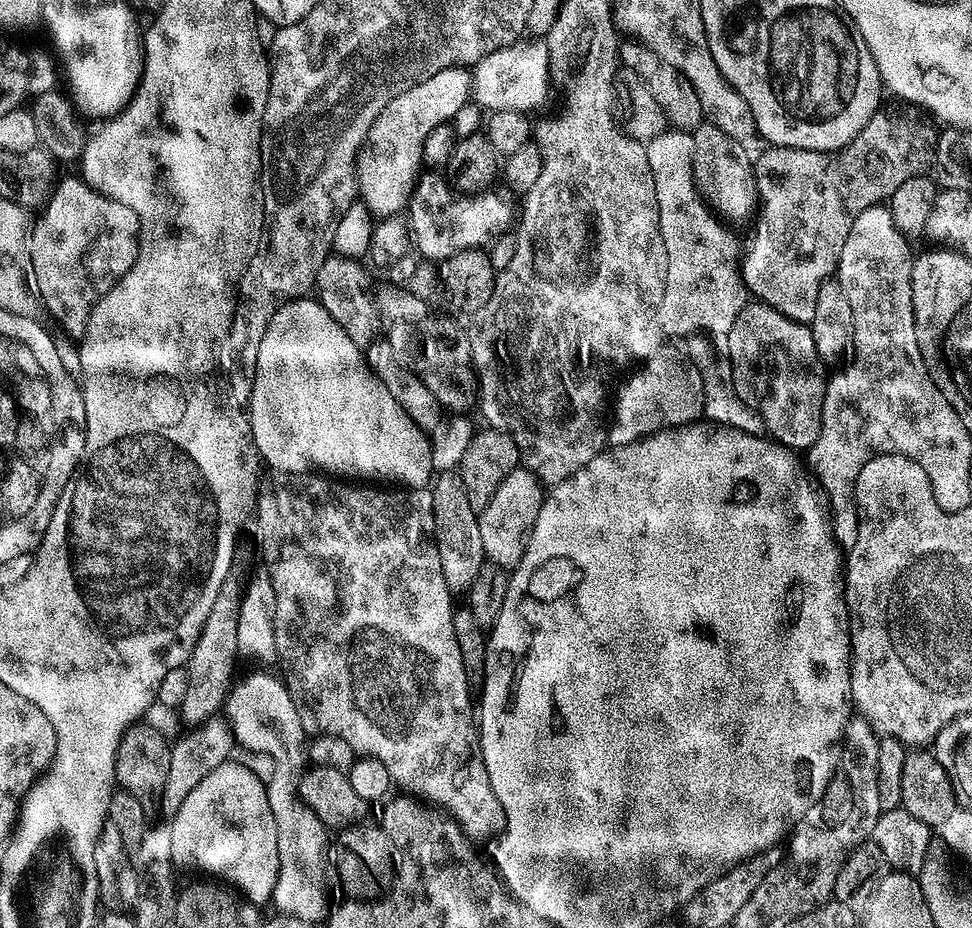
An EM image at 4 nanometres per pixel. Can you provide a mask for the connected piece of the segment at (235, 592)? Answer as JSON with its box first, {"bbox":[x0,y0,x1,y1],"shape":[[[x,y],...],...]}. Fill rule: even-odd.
{"bbox":[178,572,246,726],"shape":[[[229,572],[222,582],[218,598],[214,598],[214,606],[210,606],[210,614],[206,614],[202,634],[188,659],[186,698],[182,698],[178,706],[179,717],[185,725],[195,726],[211,719],[219,706],[221,709],[225,703],[230,685],[233,683],[232,671],[236,668],[236,660],[238,661],[238,610],[246,591],[245,585],[240,585],[238,572]]]}

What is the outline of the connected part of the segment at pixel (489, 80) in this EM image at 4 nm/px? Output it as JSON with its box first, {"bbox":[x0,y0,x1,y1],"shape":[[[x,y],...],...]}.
{"bbox":[470,38,550,113],"shape":[[[521,38],[508,48],[494,50],[494,54],[483,56],[470,72],[471,95],[489,113],[498,110],[531,113],[531,108],[536,108],[543,102],[548,88],[550,89],[548,46],[540,38]]]}

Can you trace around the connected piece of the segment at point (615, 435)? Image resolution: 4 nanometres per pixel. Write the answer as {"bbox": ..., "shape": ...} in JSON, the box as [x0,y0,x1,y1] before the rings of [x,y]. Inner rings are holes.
{"bbox":[608,354,704,444],"shape":[[[657,354],[648,357],[635,369],[636,373],[620,388],[620,397],[616,400],[616,421],[611,421],[608,428],[608,444],[629,444],[631,440],[639,440],[649,432],[659,432],[662,428],[670,428],[677,424],[691,424],[704,416],[704,387],[702,374],[698,366],[687,355],[664,356]]]}

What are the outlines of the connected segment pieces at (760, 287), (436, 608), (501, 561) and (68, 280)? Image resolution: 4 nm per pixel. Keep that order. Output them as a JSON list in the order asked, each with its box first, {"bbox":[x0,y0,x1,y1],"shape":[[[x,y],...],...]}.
[{"bbox":[740,102,937,324],"shape":[[[907,102],[892,103],[896,104],[885,103],[877,108],[870,122],[866,122],[857,136],[837,152],[768,146],[757,160],[755,157],[754,175],[758,197],[756,233],[752,236],[748,253],[745,256],[743,253],[740,260],[740,274],[753,297],[800,324],[808,324],[812,320],[820,286],[836,276],[836,265],[842,258],[842,246],[846,246],[854,218],[858,218],[862,210],[870,210],[870,206],[884,204],[894,194],[894,190],[902,186],[902,182],[923,176],[933,167],[937,125],[919,107]]]},{"bbox":[255,470,506,842],"shape":[[[272,470],[258,485],[255,520],[256,532],[260,535],[260,552],[264,555],[265,566],[268,567],[266,575],[272,582],[270,603],[276,654],[281,668],[279,671],[282,673],[282,679],[294,702],[294,710],[298,712],[305,733],[312,738],[317,736],[342,738],[360,756],[378,758],[378,762],[382,762],[382,766],[390,770],[390,778],[397,789],[429,806],[443,810],[455,820],[470,841],[478,842],[483,836],[495,837],[503,833],[506,827],[504,811],[490,786],[490,774],[486,774],[486,766],[480,753],[478,728],[474,723],[474,706],[468,702],[470,677],[464,672],[462,656],[458,654],[458,642],[454,638],[452,625],[454,604],[451,604],[453,597],[448,591],[446,580],[442,578],[436,542],[430,535],[436,531],[432,517],[431,491],[427,487],[361,486],[356,482],[341,482],[324,474]]]},{"bbox":[478,466,545,570],"shape":[[[517,466],[513,472],[506,474],[502,486],[498,486],[498,490],[494,490],[494,498],[490,498],[488,505],[478,514],[478,534],[482,538],[484,559],[489,565],[505,570],[511,570],[518,566],[518,562],[524,553],[526,537],[532,527],[532,523],[536,521],[536,515],[542,506],[545,495],[545,489],[540,481],[526,468]]]},{"bbox":[26,179,140,334],"shape":[[[61,179],[53,187],[52,195],[39,213],[41,216],[37,220],[35,217],[31,225],[26,240],[26,260],[30,265],[30,280],[43,311],[48,311],[66,331],[80,334],[88,324],[92,305],[105,296],[134,264],[140,245],[140,227],[138,214],[134,214],[130,206],[122,206],[122,202],[114,202],[101,192],[94,191],[91,184],[84,183],[83,179],[75,179]]]}]

